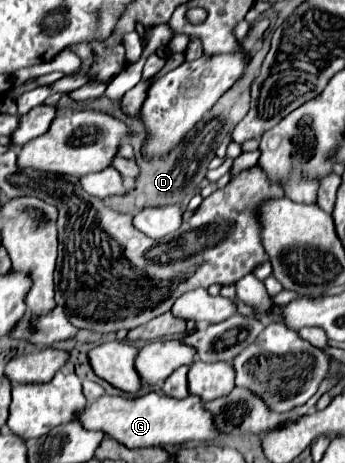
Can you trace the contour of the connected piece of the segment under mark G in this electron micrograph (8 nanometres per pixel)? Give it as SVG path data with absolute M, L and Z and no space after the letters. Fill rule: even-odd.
M147 393L135 399L103 395L99 401L89 403L89 409L77 417L85 429L101 429L115 437L127 447L159 447L159 445L179 445L189 441L213 441L223 433L213 425L213 413L205 409L201 397L189 395L185 399L175 399L163 393Z

